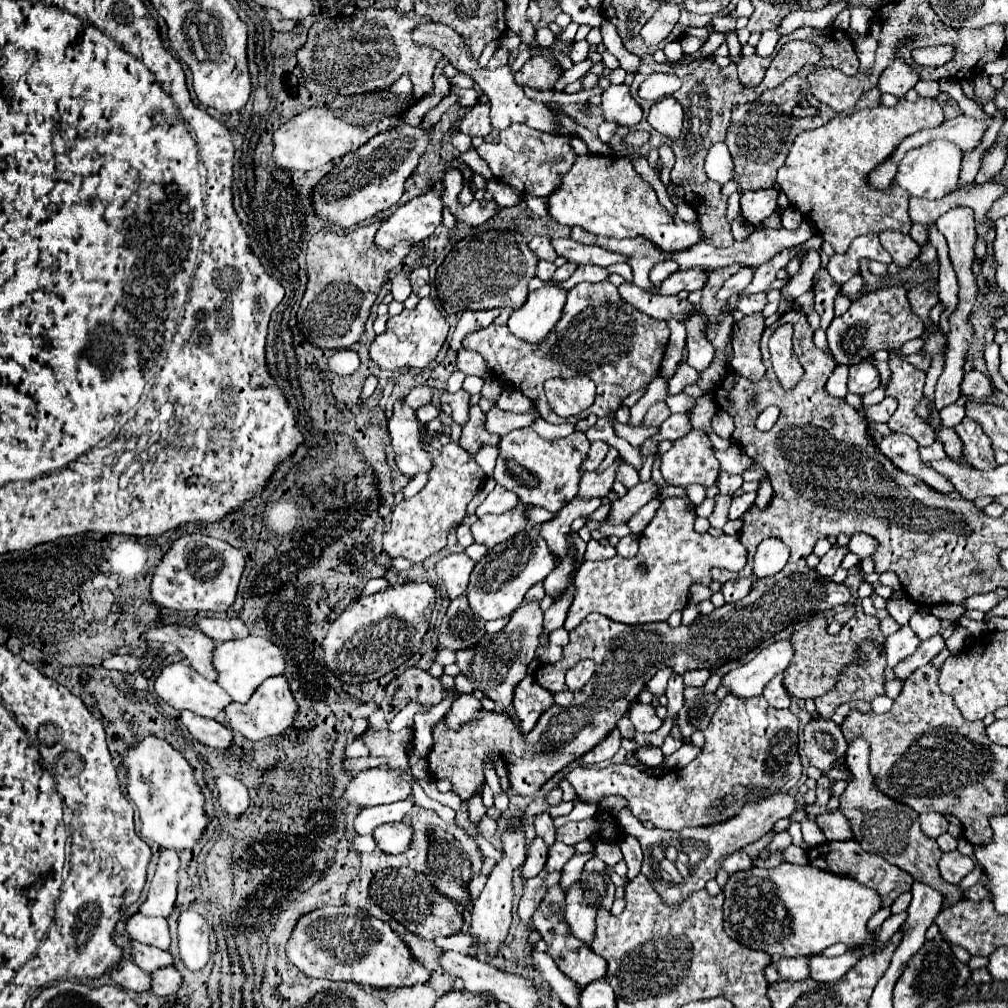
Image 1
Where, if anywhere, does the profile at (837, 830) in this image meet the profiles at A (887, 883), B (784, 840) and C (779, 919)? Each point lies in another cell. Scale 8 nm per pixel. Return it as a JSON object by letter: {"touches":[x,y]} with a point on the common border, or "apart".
{"A":{"touches":[839,840]},"B":"apart","C":"apart"}

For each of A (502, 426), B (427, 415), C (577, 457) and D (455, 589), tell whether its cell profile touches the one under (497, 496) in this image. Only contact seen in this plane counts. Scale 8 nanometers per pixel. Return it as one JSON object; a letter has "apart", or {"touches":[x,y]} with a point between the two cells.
{"A":"apart","B":"apart","C":{"touches":[511,490]},"D":"apart"}

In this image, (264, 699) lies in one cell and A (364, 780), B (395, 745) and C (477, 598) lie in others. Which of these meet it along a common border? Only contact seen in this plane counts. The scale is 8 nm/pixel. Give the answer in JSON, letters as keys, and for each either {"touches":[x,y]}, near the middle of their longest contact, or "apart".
{"A":"apart","B":"apart","C":"apart"}

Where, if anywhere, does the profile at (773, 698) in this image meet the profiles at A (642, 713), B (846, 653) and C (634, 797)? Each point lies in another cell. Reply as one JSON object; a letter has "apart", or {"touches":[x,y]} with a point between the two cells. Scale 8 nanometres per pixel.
{"A":"apart","B":{"touches":[785,686]},"C":{"touches":[771,705]}}

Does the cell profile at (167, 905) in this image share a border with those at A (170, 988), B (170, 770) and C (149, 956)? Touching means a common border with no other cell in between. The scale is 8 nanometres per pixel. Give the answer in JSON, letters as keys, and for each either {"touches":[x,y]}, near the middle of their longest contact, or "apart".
{"A":"apart","B":{"touches":[171,848]},"C":"apart"}

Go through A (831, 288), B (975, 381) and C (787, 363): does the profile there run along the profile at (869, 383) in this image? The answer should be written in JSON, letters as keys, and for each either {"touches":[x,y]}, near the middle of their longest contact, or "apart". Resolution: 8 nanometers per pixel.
{"A":"apart","B":"apart","C":"apart"}

